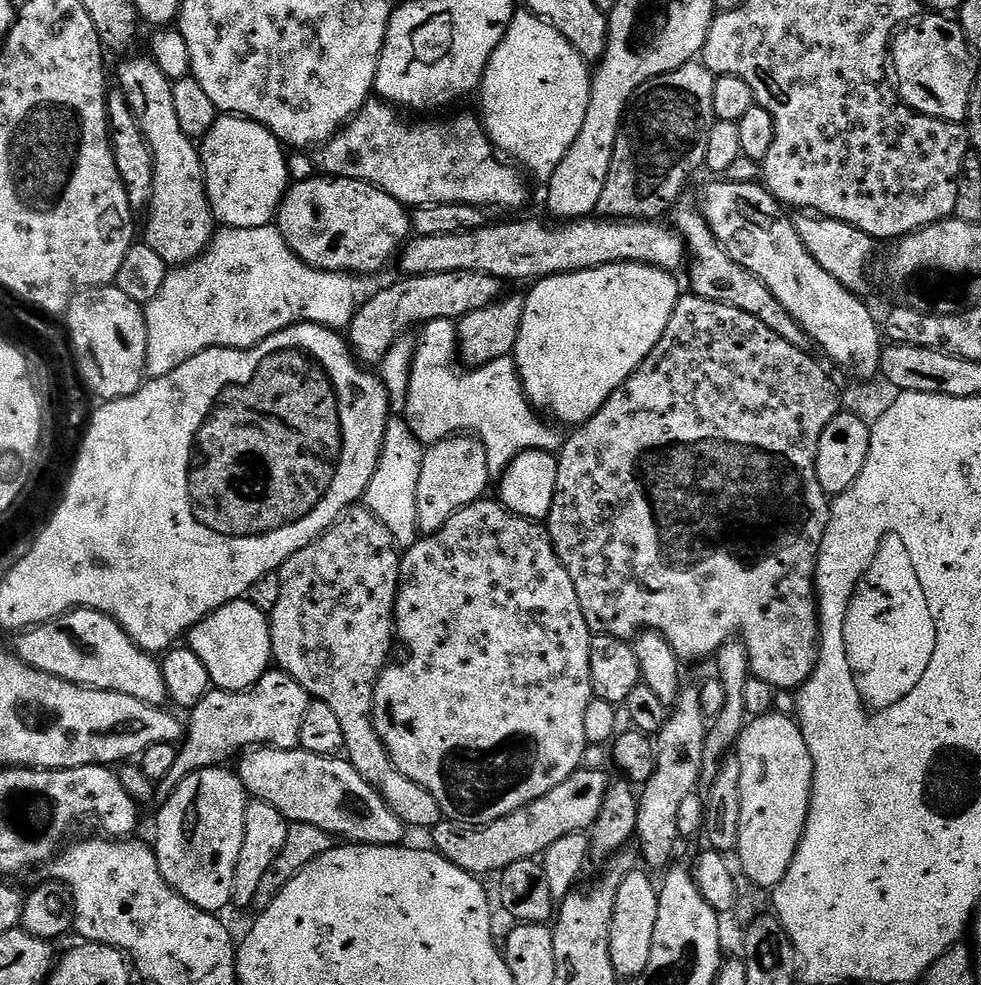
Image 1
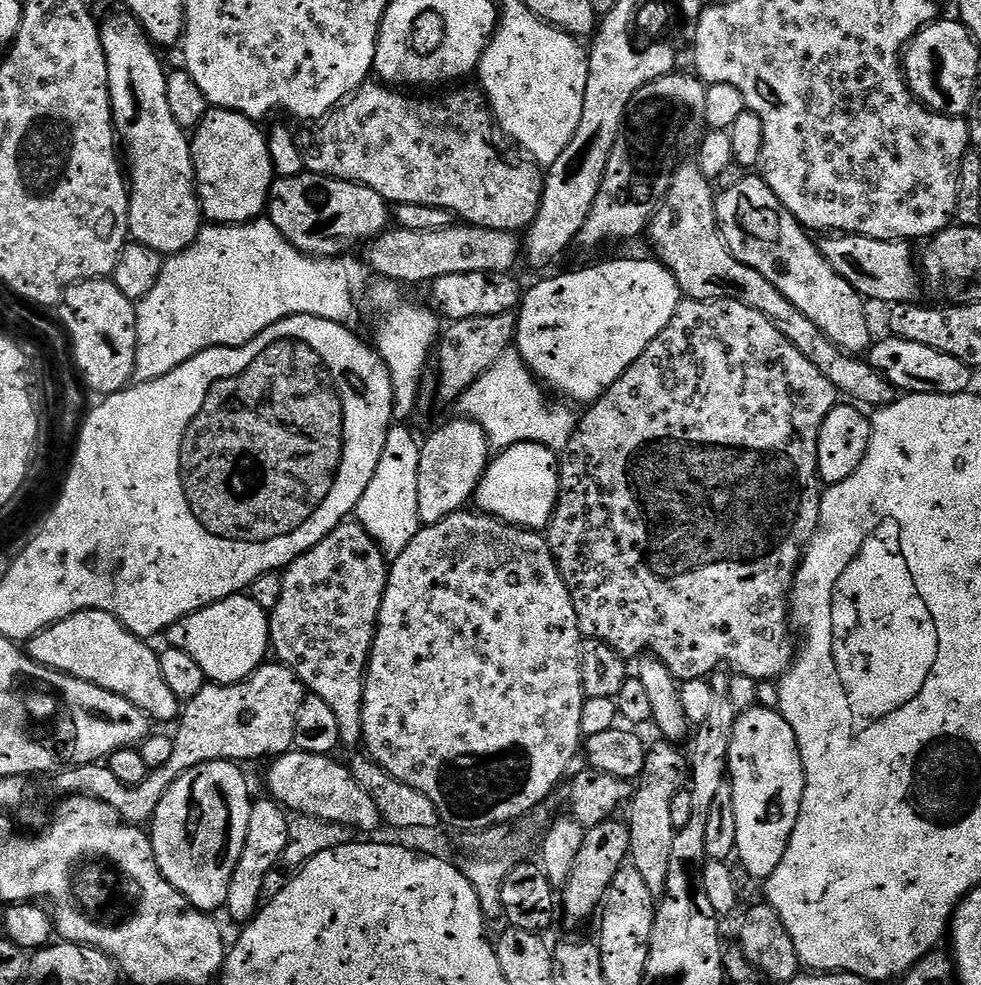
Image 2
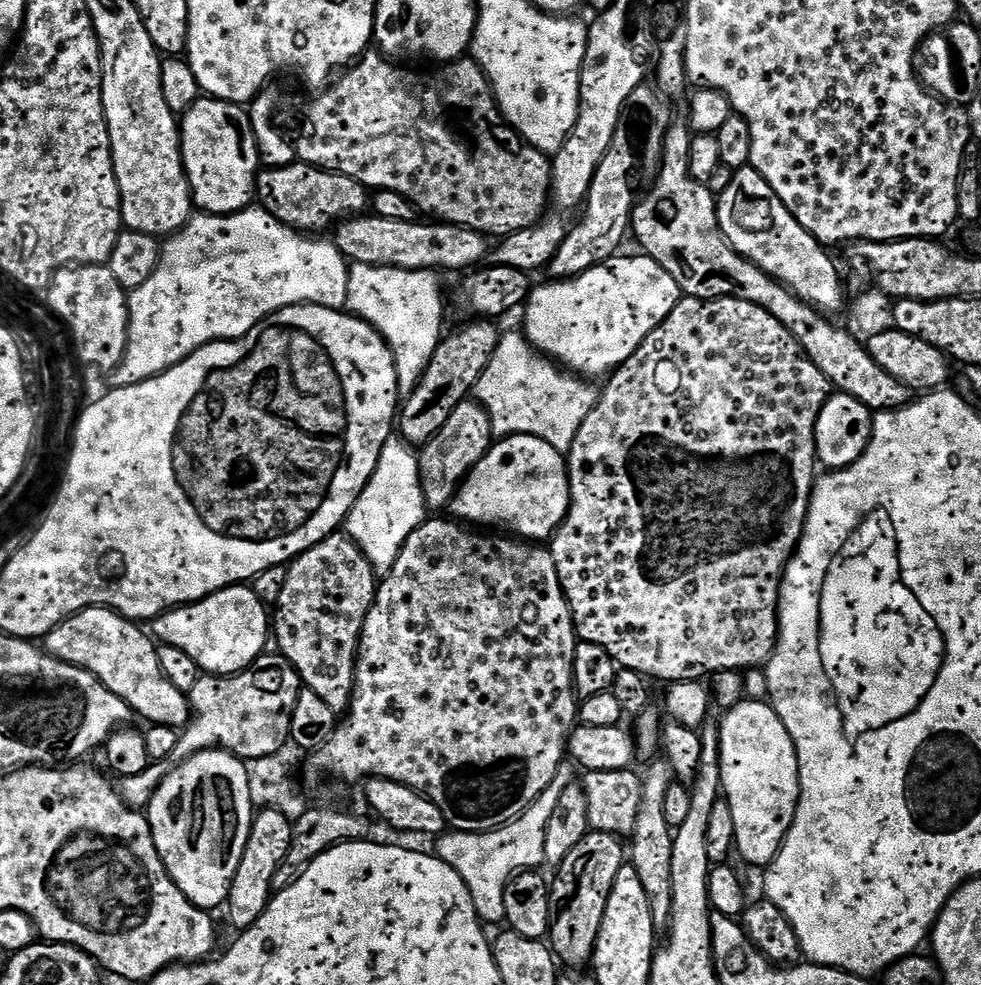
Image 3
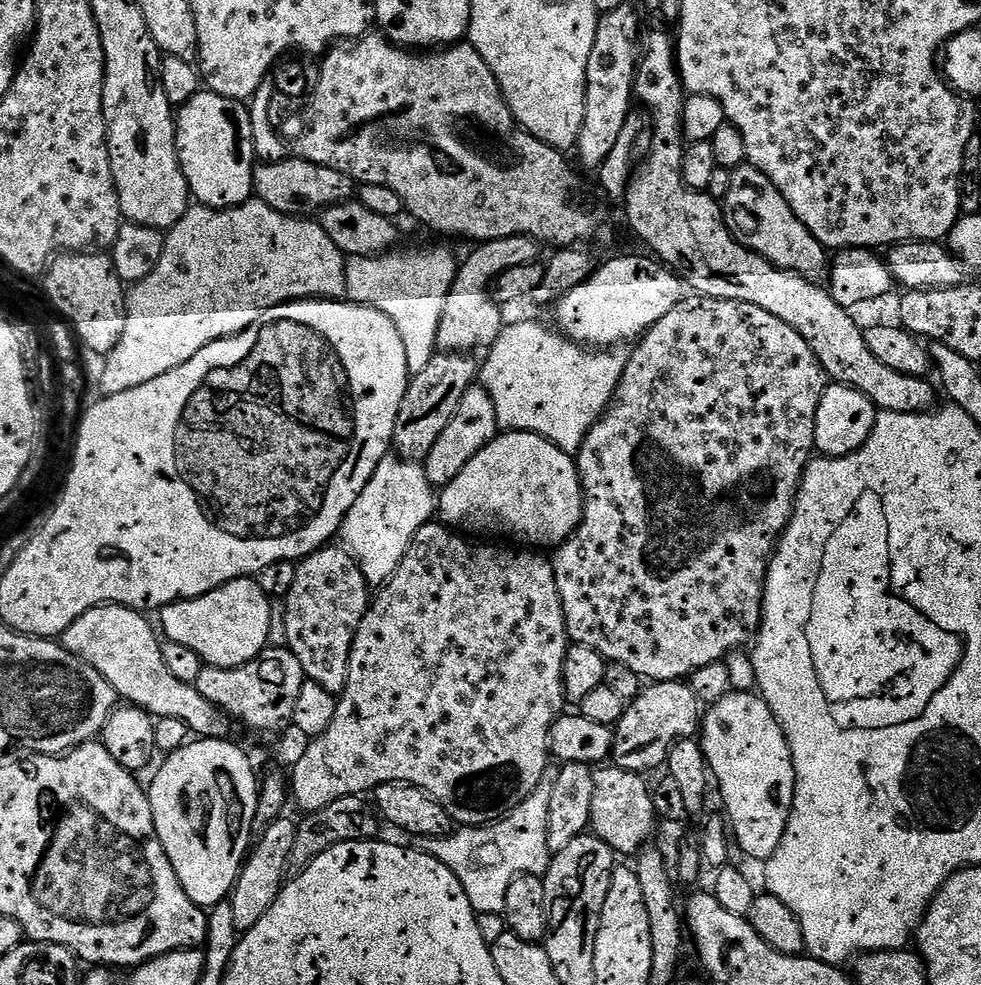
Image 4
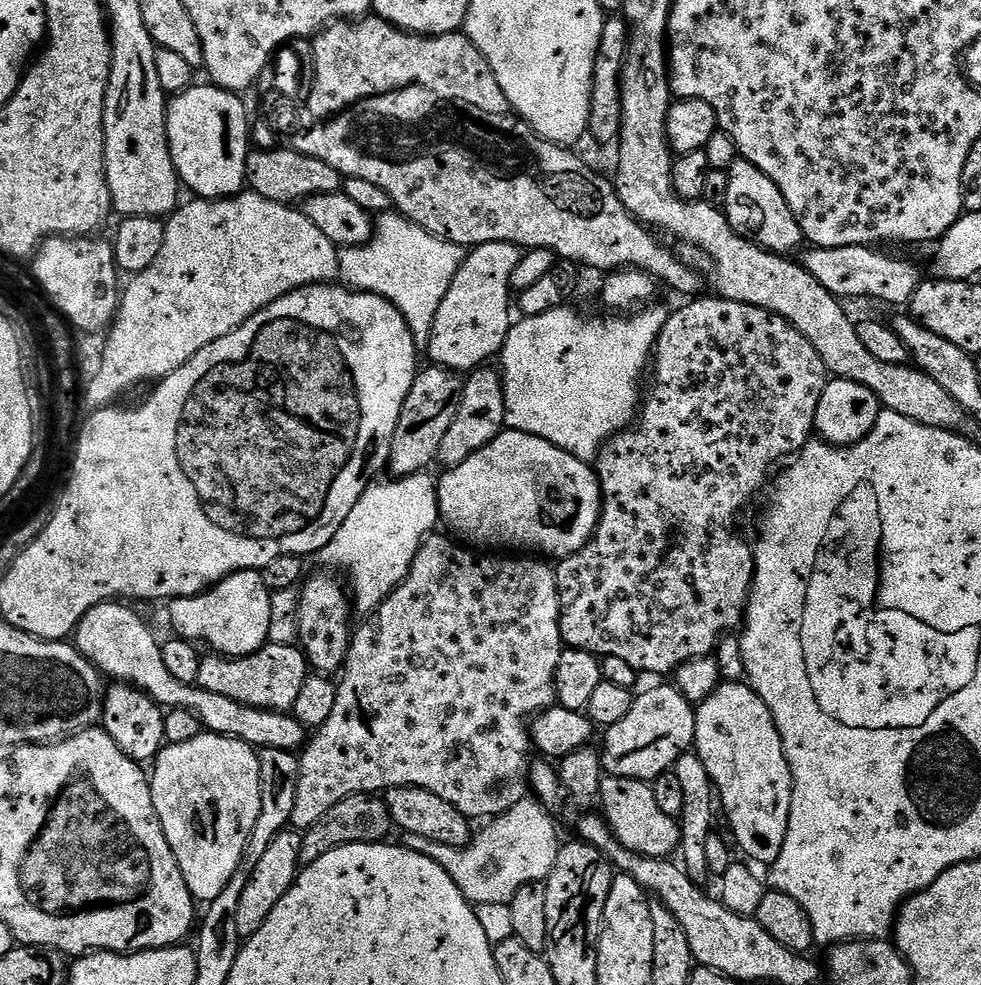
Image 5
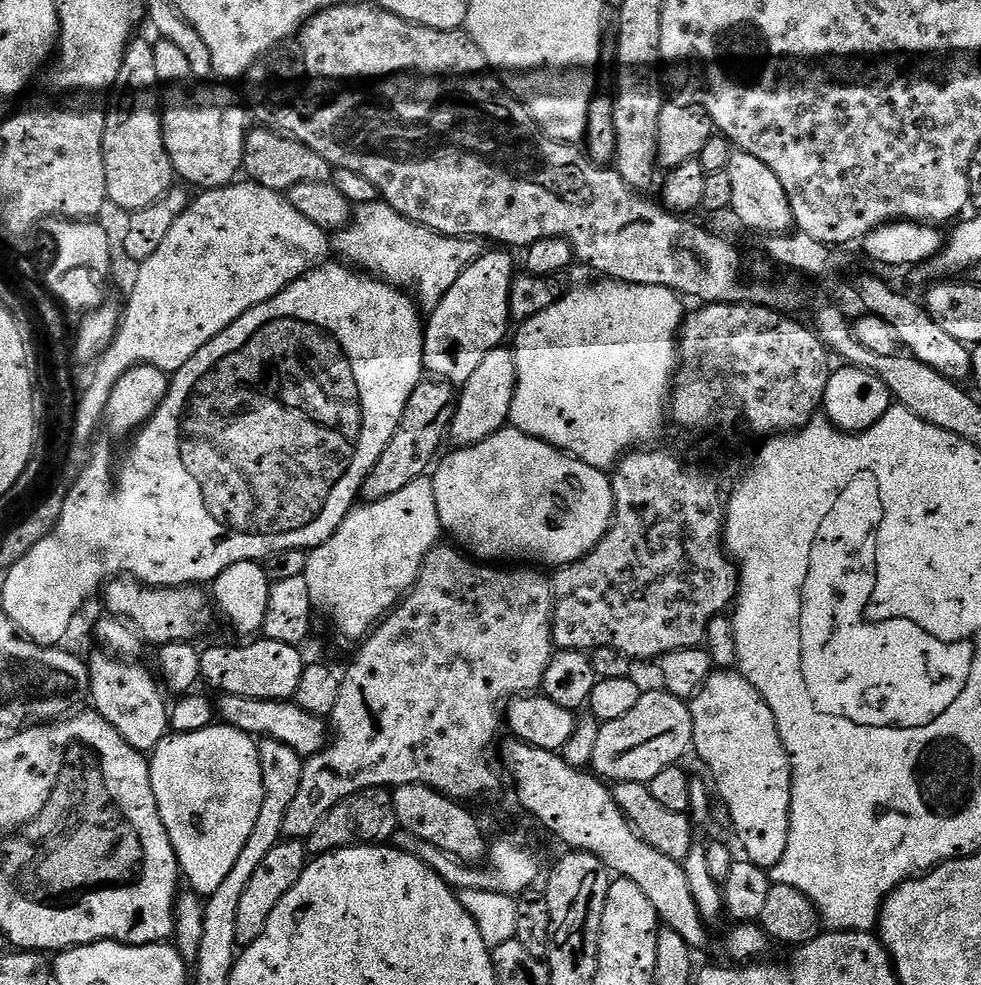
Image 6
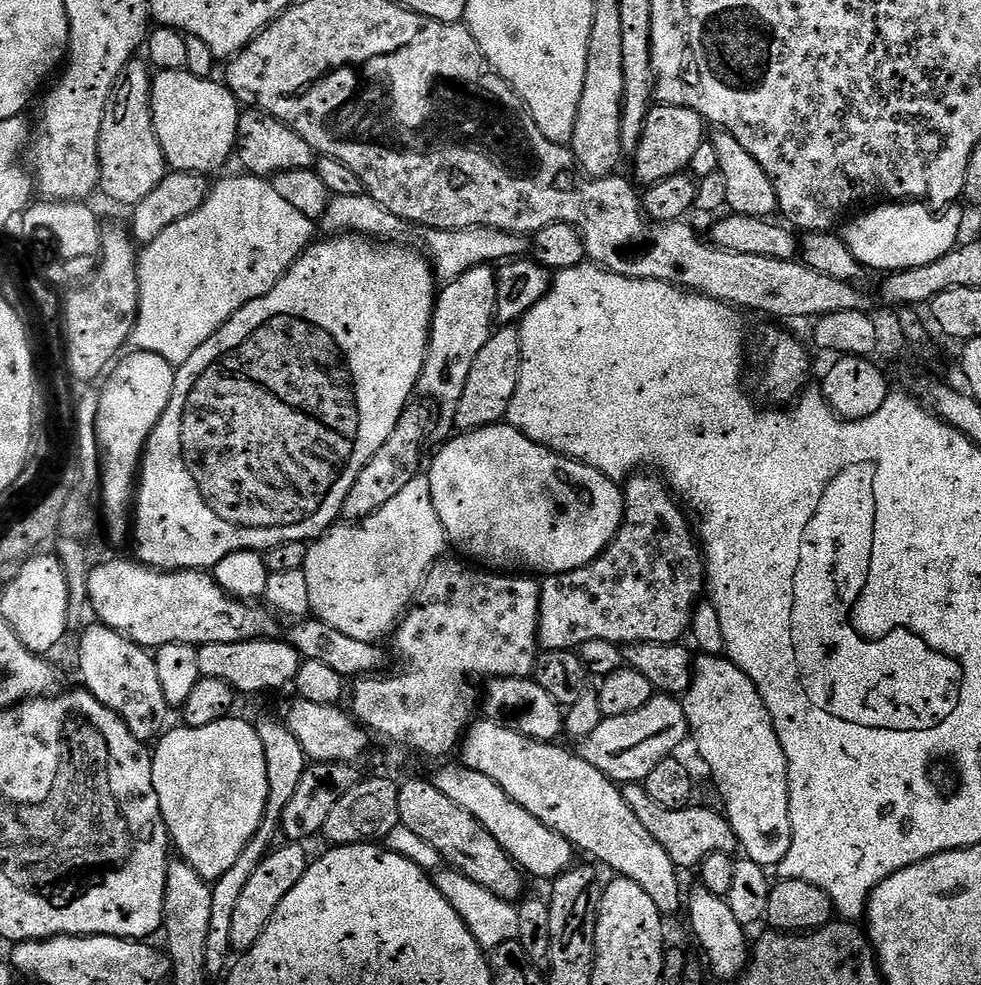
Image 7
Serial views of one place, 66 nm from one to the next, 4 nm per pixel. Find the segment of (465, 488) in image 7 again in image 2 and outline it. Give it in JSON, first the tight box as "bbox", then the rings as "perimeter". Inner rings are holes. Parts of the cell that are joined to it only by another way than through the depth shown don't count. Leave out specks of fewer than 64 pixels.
{"bbox":[474,442,560,530],"perimeter":[[[522,442],[497,451],[488,461],[488,468],[482,474],[480,485],[476,488],[474,504],[485,516],[494,516],[505,524],[533,530],[547,529],[556,509],[556,499],[560,493],[560,466],[557,453],[541,444]]]}

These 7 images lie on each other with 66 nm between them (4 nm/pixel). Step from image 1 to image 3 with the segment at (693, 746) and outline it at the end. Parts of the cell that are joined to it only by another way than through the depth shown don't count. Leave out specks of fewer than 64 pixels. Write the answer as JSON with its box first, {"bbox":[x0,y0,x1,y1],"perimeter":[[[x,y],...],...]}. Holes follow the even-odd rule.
{"bbox":[630,758,674,930],"perimeter":[[[656,758],[642,772],[642,806],[638,806],[638,822],[630,837],[630,863],[638,870],[638,878],[642,878],[642,887],[646,890],[646,898],[650,898],[650,910],[657,930],[664,930],[672,918],[674,902],[674,882],[670,878],[670,858],[674,858],[672,837],[674,828],[667,824],[665,817],[666,790],[674,783],[672,768],[668,761]]]}

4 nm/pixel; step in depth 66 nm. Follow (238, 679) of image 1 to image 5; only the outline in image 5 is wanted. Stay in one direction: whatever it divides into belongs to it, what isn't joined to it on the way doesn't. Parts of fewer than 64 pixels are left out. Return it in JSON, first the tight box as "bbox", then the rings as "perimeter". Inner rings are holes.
{"bbox":[168,571,273,656],"perimeter":[[[259,571],[231,572],[225,580],[213,584],[208,591],[191,597],[185,603],[188,604],[185,608],[170,609],[168,616],[176,631],[173,633],[181,640],[209,644],[213,653],[222,656],[249,656],[269,643],[272,600],[273,593],[262,582]]]}

